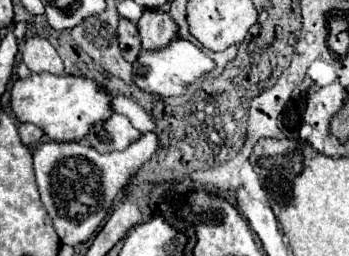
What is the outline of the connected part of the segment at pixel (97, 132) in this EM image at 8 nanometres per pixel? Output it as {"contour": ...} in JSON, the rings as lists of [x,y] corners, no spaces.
{"contour":[[[112,114],[108,120],[100,120],[92,124],[92,130],[88,132],[88,140],[98,152],[124,150],[138,138],[140,132],[122,114]]]}

